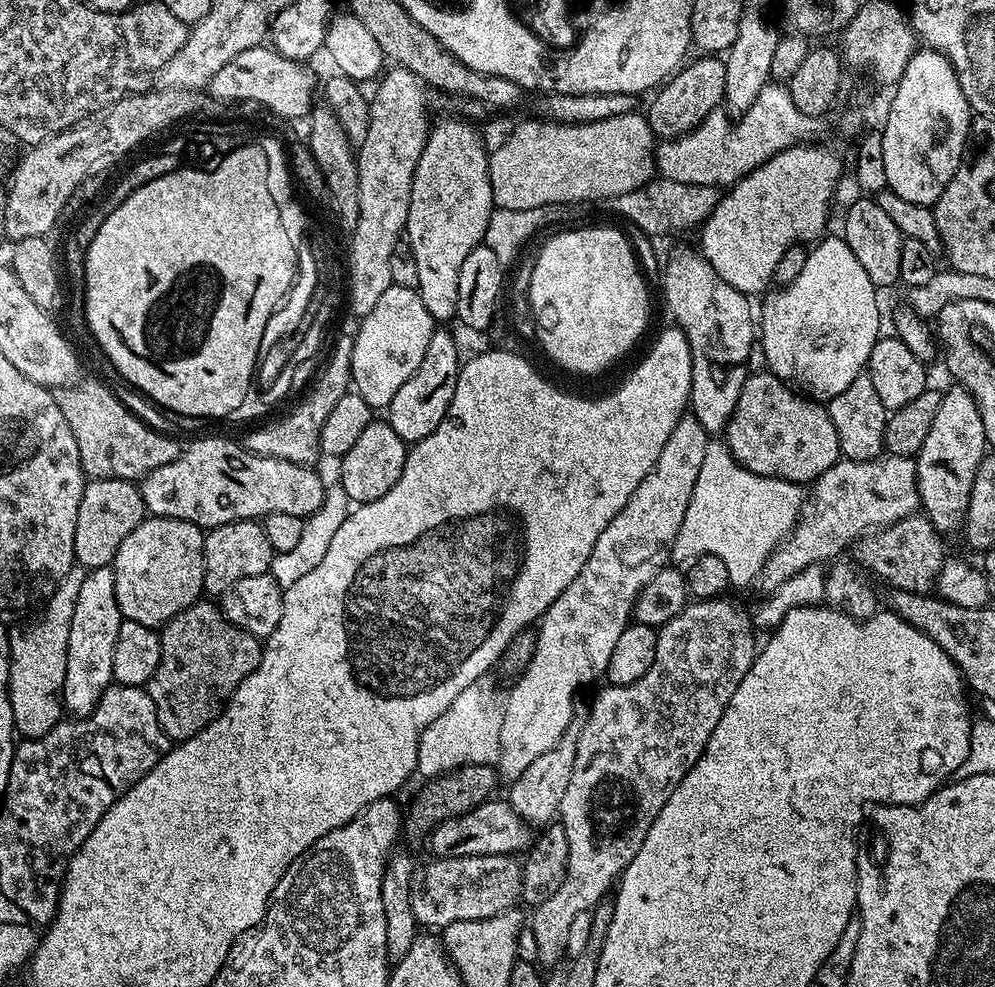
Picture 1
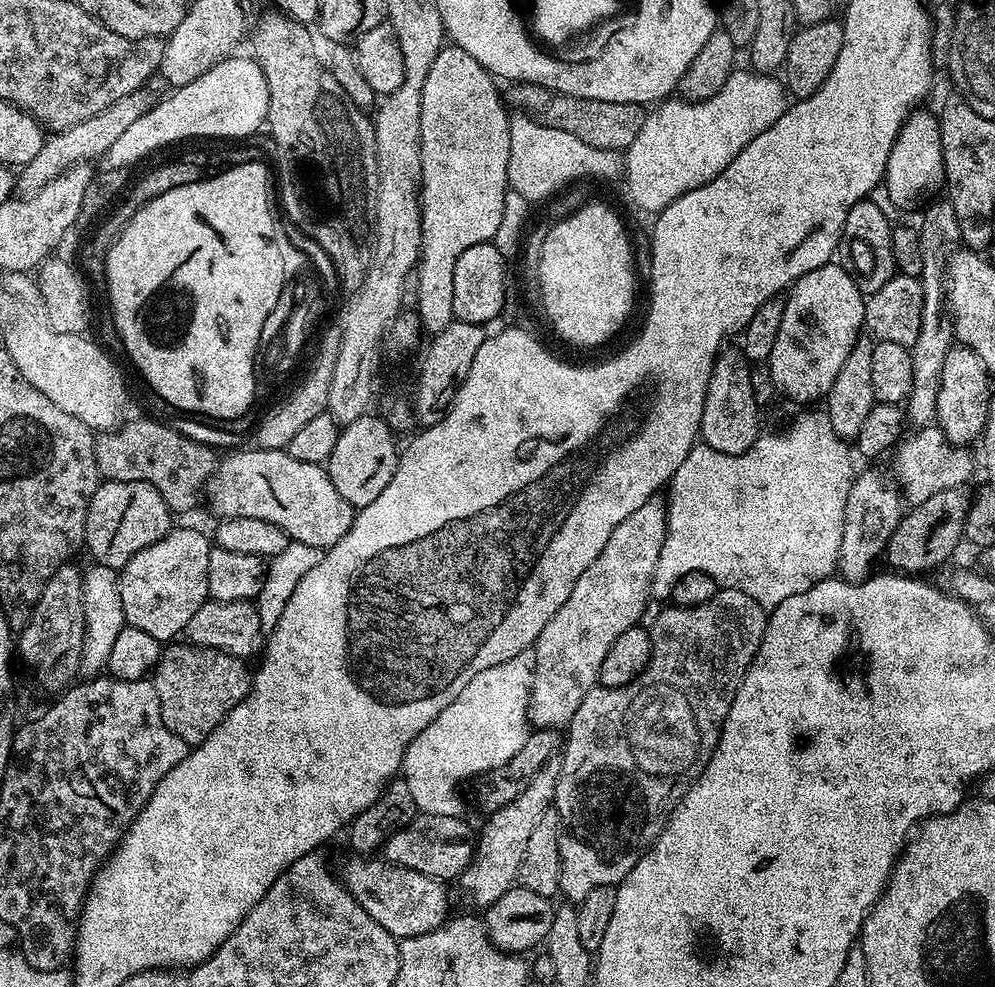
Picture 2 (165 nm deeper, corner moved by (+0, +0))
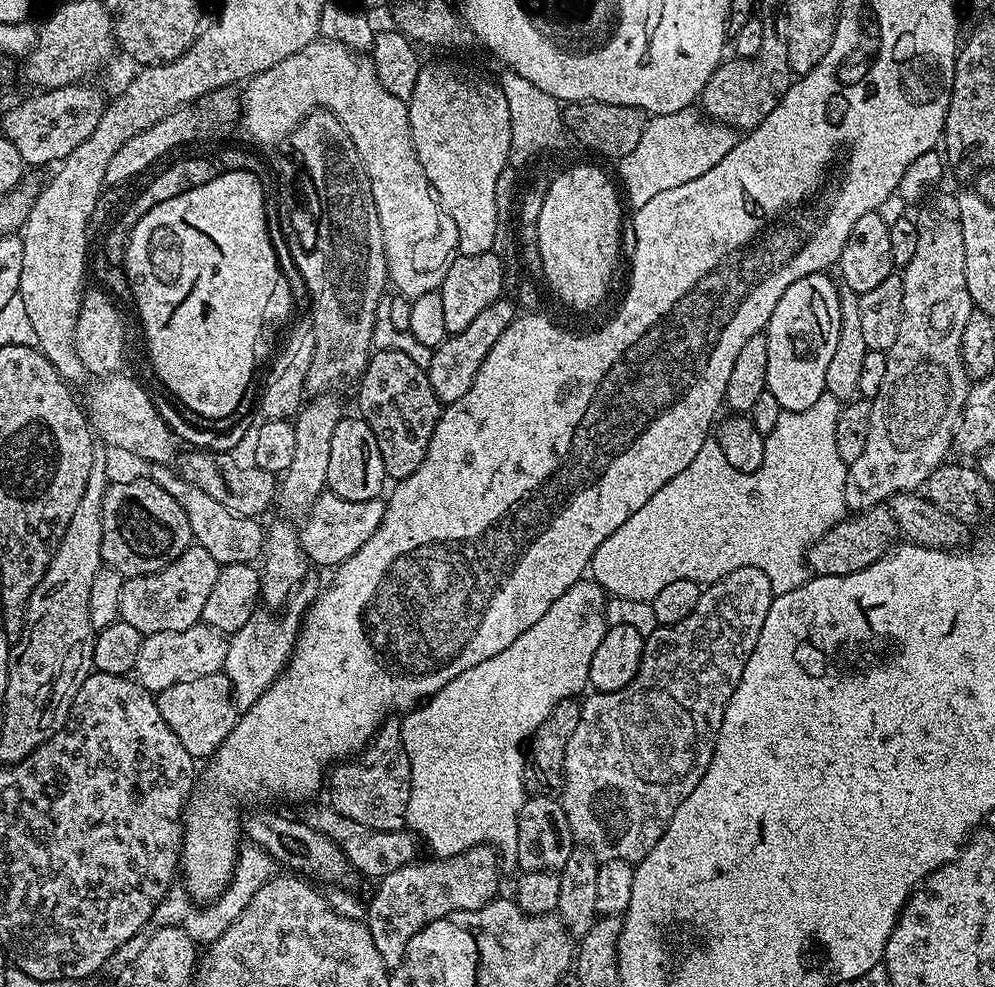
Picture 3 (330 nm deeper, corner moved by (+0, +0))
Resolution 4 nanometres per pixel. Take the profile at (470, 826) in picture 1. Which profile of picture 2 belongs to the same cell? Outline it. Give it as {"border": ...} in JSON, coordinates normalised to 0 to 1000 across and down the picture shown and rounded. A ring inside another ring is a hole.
{"border":[[[427,823],[419,825],[404,841],[400,841],[384,860],[385,870],[393,875],[408,877],[412,881],[420,881],[420,886],[428,886],[437,892],[457,893],[470,880],[476,862],[476,839],[469,835],[469,830],[460,827],[445,827]]]}

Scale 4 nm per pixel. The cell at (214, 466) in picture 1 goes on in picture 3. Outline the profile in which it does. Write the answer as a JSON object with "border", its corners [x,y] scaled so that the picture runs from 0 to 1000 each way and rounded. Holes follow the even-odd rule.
{"border":[[[329,496],[323,498],[313,515],[309,516],[305,524],[306,532],[301,532],[302,552],[307,563],[315,572],[323,571],[331,578],[346,571],[382,535],[386,524],[388,511],[385,506],[369,507],[368,509],[352,509],[348,505],[340,505],[340,501]]]}

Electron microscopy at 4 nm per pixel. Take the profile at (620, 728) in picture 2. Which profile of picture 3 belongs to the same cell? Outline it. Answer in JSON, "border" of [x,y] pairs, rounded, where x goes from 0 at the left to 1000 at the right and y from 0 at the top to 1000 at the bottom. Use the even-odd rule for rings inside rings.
{"border":[[[746,573],[734,582],[730,582],[719,592],[713,592],[702,606],[702,614],[685,630],[656,635],[656,640],[650,641],[647,650],[647,662],[641,683],[625,699],[616,701],[596,700],[595,705],[588,704],[583,715],[583,726],[577,745],[569,756],[569,772],[567,773],[567,796],[562,803],[563,816],[569,821],[569,829],[573,833],[575,850],[580,856],[589,857],[600,872],[627,871],[638,876],[665,849],[669,837],[673,837],[673,829],[677,829],[677,821],[685,817],[685,813],[702,796],[706,784],[714,776],[714,768],[720,759],[720,739],[728,726],[728,715],[734,711],[742,691],[746,687],[746,679],[750,679],[750,671],[754,671],[754,663],[758,663],[758,655],[762,655],[762,642],[766,642],[766,630],[770,630],[770,622],[774,622],[777,606],[774,586],[766,582],[758,573]]]}

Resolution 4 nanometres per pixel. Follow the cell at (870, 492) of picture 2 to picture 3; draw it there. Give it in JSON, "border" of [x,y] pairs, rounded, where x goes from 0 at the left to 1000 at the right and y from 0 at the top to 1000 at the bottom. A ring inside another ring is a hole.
{"border":[[[945,193],[934,198],[924,208],[923,214],[925,216],[920,216],[919,219],[921,232],[923,233],[923,250],[919,252],[919,261],[915,261],[915,265],[907,274],[907,310],[909,313],[903,330],[903,342],[898,342],[898,351],[894,351],[890,358],[892,366],[890,367],[890,383],[886,387],[886,392],[884,392],[880,401],[875,402],[874,441],[870,444],[870,453],[866,455],[865,462],[852,471],[852,479],[850,480],[850,496],[848,499],[853,512],[860,517],[887,512],[889,509],[895,508],[896,504],[905,498],[921,498],[928,495],[940,474],[944,474],[946,470],[950,469],[952,462],[949,461],[953,457],[955,459],[958,457],[957,445],[961,439],[967,415],[971,411],[975,382],[967,367],[967,334],[971,334],[971,322],[975,322],[975,318],[979,313],[975,302],[975,294],[971,294],[971,256],[967,254],[967,225],[963,221],[963,205],[956,194],[954,196],[949,194]]]}

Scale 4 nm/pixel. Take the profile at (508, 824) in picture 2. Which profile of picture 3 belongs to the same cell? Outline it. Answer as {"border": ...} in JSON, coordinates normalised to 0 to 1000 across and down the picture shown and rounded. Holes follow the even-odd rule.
{"border":[[[483,857],[470,859],[467,863],[461,863],[459,867],[447,867],[445,869],[430,869],[427,875],[415,873],[396,881],[396,886],[388,886],[381,889],[378,905],[368,916],[368,935],[372,942],[372,948],[376,950],[376,958],[380,967],[384,967],[384,975],[392,983],[399,981],[406,970],[406,960],[432,934],[436,934],[445,928],[451,928],[455,922],[460,924],[475,924],[484,918],[499,911],[503,900],[503,875],[504,868],[497,859]]]}

